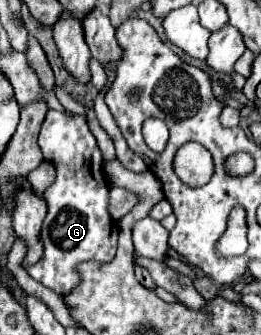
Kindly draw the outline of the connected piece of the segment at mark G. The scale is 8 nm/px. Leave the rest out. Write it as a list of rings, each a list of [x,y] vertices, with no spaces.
[[[49,109],[41,125],[39,147],[45,161],[55,167],[57,179],[45,191],[47,215],[41,227],[43,259],[27,267],[27,271],[35,281],[53,289],[57,295],[67,295],[67,291],[81,283],[79,263],[109,263],[115,259],[119,229],[107,211],[109,185],[103,175],[103,157],[95,137],[87,127],[85,117],[71,111]]]

